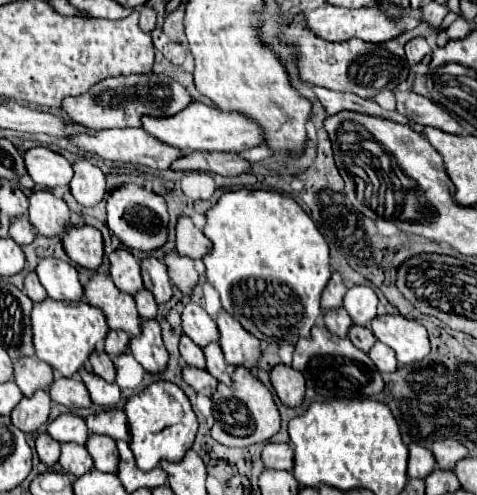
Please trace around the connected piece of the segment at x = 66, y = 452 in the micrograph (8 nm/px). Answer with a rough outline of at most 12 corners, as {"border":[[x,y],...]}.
{"border":[[62,443],[58,461],[64,471],[82,477],[94,461],[84,445]]}

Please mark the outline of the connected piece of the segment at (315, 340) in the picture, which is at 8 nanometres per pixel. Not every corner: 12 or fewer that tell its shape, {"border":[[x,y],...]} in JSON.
{"border":[[326,327],[296,343],[292,367],[322,399],[384,389],[374,361]]}

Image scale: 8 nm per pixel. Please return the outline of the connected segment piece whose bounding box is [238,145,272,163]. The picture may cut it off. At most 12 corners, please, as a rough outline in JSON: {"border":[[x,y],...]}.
{"border":[[258,145],[248,149],[246,153],[238,153],[238,157],[246,159],[248,163],[260,161],[270,157],[266,145]]}

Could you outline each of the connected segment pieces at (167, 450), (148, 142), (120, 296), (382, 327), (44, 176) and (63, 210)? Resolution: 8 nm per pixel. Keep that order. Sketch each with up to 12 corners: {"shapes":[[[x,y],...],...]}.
{"shapes":[[[156,381],[124,405],[136,465],[178,463],[198,421],[184,391]],[[138,127],[68,139],[104,161],[168,169],[180,157]],[[110,277],[84,285],[86,301],[106,313],[108,327],[138,337],[134,297]],[[378,315],[370,329],[402,365],[430,353],[428,331],[402,315]],[[48,147],[24,153],[38,187],[70,185],[72,165]],[[50,191],[30,197],[30,223],[44,237],[70,227],[68,205]]]}

